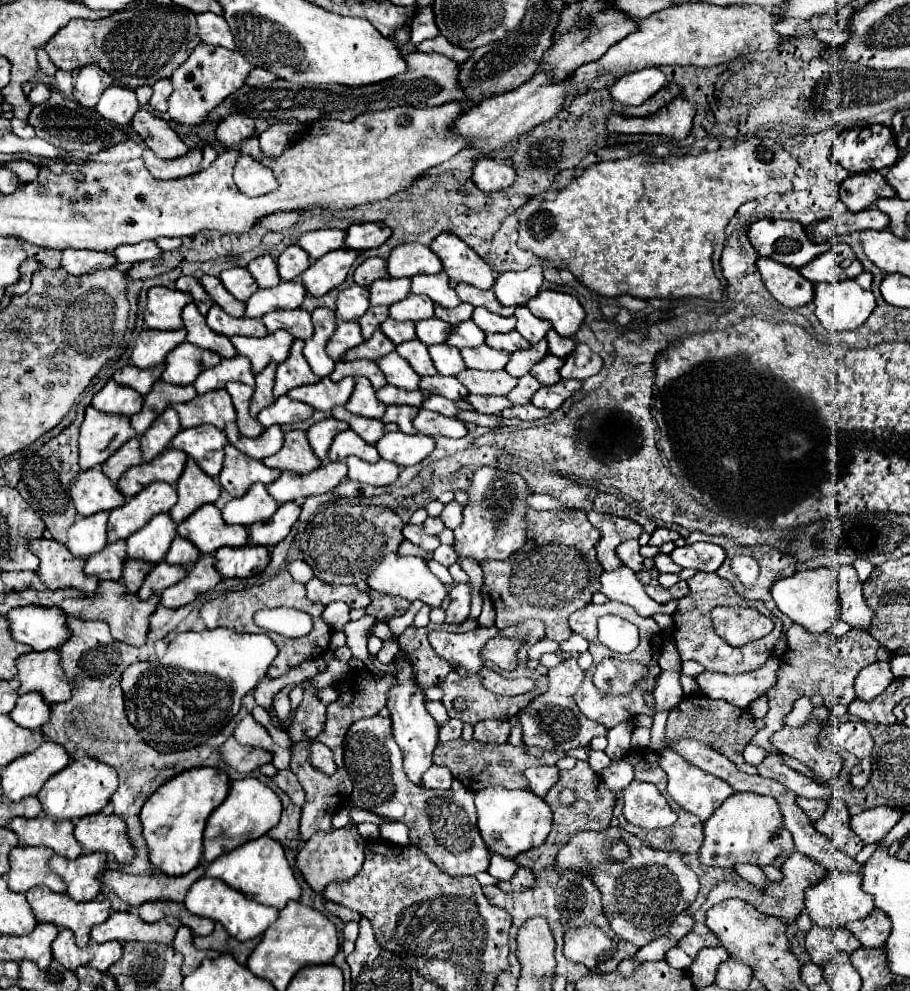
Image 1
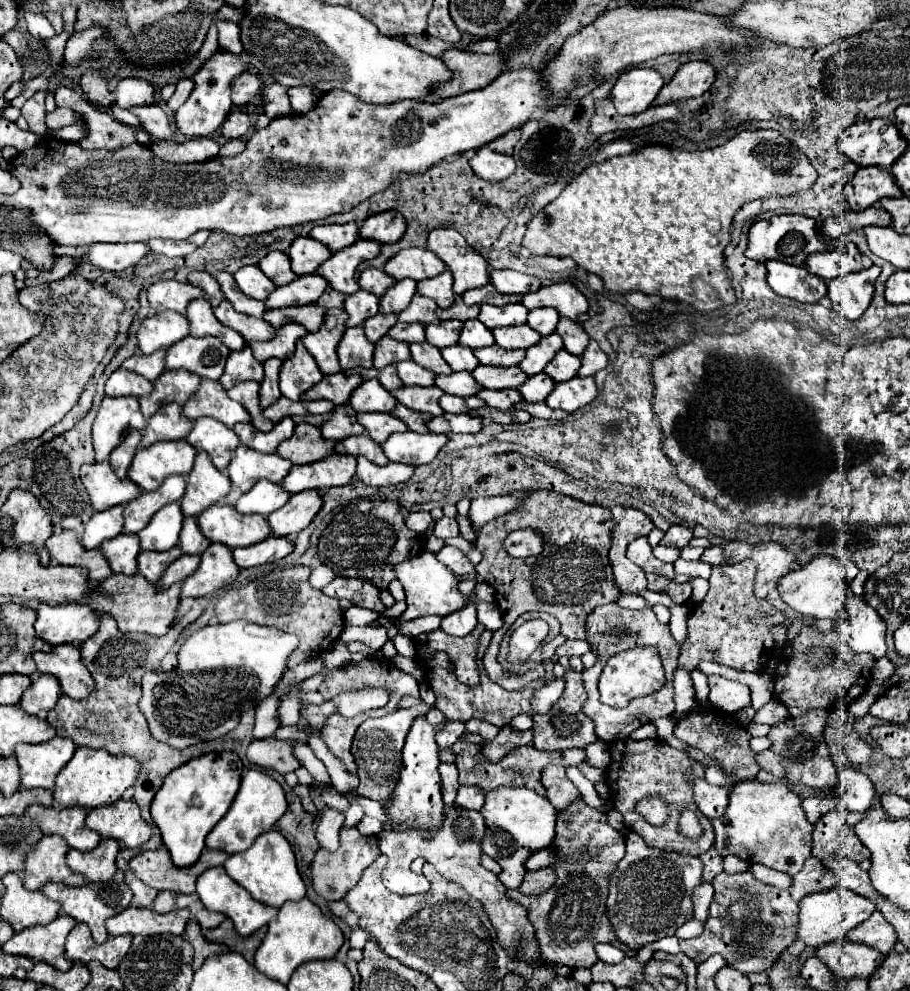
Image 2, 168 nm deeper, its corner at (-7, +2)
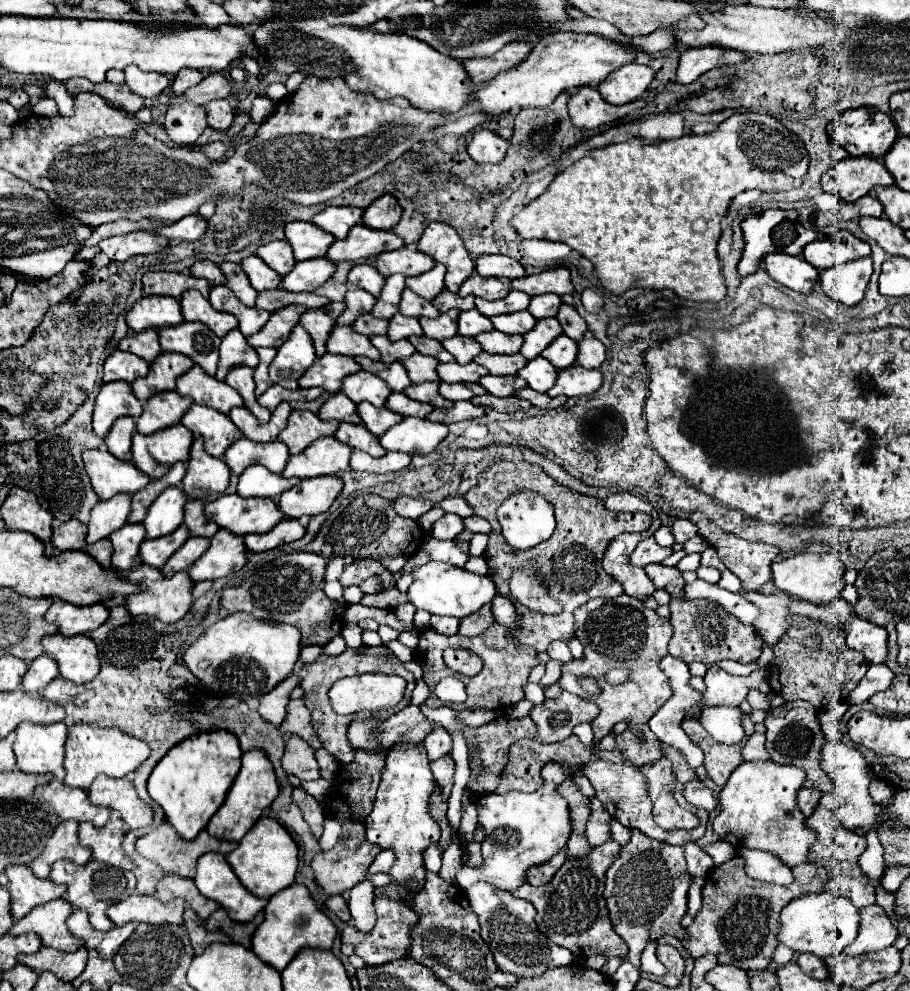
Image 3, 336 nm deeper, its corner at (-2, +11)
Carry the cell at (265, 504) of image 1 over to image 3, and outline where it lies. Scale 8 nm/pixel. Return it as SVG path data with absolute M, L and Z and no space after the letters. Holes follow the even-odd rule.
M255 464L249 466L241 476L239 476L239 486L237 486L237 494L241 498L279 498L281 492L293 488L299 480L297 478L283 478L279 474L269 472L265 466Z

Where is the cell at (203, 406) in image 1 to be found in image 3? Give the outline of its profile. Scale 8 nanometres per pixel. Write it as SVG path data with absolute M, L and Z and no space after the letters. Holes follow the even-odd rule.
M197 364L191 368L191 372L181 376L181 380L177 380L177 394L189 396L195 404L209 406L225 414L229 414L229 410L235 406L243 406L243 398L233 388L205 374L205 370Z

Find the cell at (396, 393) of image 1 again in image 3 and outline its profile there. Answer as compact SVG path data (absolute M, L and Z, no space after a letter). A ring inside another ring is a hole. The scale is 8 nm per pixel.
M421 382L421 384L411 384L409 388L405 388L405 394L417 402L427 402L437 408L445 408L445 406L451 408L453 402L441 398L437 390L439 390L439 382Z

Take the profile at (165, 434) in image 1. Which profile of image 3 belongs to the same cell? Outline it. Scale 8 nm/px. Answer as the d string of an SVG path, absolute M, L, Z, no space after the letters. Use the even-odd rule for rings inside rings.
M161 392L143 404L143 414L137 418L139 434L155 434L181 422L181 416L191 408L193 400L181 398L177 392Z

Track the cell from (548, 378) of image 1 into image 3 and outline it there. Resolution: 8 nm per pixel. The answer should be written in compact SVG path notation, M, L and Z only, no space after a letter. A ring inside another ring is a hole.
M561 334L543 350L541 356L547 358L557 370L569 368L569 366L573 366L575 358L577 358L577 342L573 342L565 334Z

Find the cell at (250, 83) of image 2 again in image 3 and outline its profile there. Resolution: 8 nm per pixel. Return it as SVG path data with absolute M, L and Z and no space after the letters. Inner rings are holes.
M213 72L207 78L203 78L201 84L189 88L189 92L185 92L183 96L173 96L169 104L181 104L185 100L191 100L195 104L207 104L211 100L229 98L231 94L233 94L233 82L229 80L229 76L221 72Z

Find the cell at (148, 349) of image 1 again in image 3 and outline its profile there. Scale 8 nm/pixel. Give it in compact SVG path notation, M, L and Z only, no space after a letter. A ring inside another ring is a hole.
M143 296L127 312L125 318L127 318L127 326L131 326L133 332L145 332L149 328L159 330L183 322L179 300L165 296Z

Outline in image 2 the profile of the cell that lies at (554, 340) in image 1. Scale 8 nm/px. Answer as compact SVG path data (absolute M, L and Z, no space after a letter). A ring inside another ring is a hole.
M562 317L562 319L560 319L560 323L558 323L556 333L564 339L564 347L568 349L568 353L580 355L580 353L588 347L590 337L588 337L588 335L586 335L586 331L582 329L582 325L580 325L580 323L576 323L576 321L572 321L572 319Z

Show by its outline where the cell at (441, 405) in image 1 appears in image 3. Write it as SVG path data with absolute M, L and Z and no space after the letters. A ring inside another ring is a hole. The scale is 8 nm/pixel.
M441 382L439 386L439 394L451 402L471 400L475 396L471 390L471 384L445 384L445 382Z

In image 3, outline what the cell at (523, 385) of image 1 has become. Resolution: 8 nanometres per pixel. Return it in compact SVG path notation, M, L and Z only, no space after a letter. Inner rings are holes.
M537 356L535 360L527 362L527 366L521 368L521 372L517 372L517 376L521 376L529 384L529 388L537 392L547 392L557 380L557 370L555 366L551 366L549 360Z

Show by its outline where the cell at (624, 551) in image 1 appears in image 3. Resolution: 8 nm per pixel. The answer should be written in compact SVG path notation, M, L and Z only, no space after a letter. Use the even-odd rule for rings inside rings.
M649 536L649 538L645 538L645 540L641 540L639 544L637 544L637 548L633 550L633 554L631 554L631 562L635 564L635 566L641 566L641 568L645 568L647 564L653 564L653 562L663 562L667 556L671 556L671 548L661 548L655 540L653 540L653 536Z

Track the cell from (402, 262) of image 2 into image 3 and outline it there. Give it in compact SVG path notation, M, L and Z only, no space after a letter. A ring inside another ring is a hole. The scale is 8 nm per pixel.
M401 246L399 250L383 252L377 256L377 270L387 278L391 274L405 274L405 276L419 276L435 266L435 260L417 248Z

